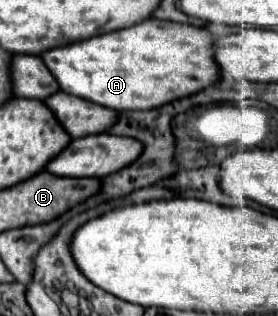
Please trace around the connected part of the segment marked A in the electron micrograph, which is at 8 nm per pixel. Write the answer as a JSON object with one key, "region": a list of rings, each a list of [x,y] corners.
{"region":[[[150,18],[136,26],[108,32],[96,38],[88,38],[64,48],[54,48],[42,54],[42,60],[56,76],[60,88],[68,94],[86,98],[100,106],[124,112],[124,110],[152,110],[170,102],[170,98],[186,98],[186,94],[196,94],[222,80],[220,66],[214,58],[214,36],[206,28],[178,24],[168,20]]]}

